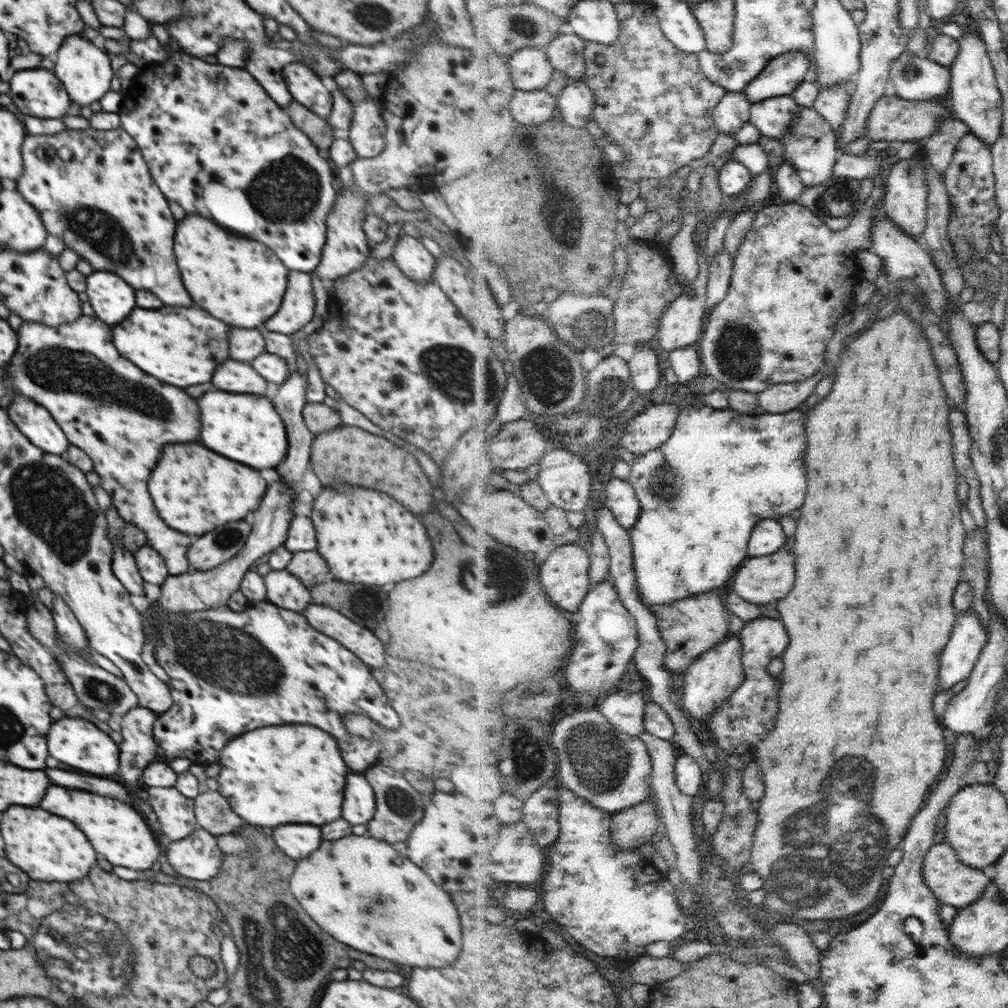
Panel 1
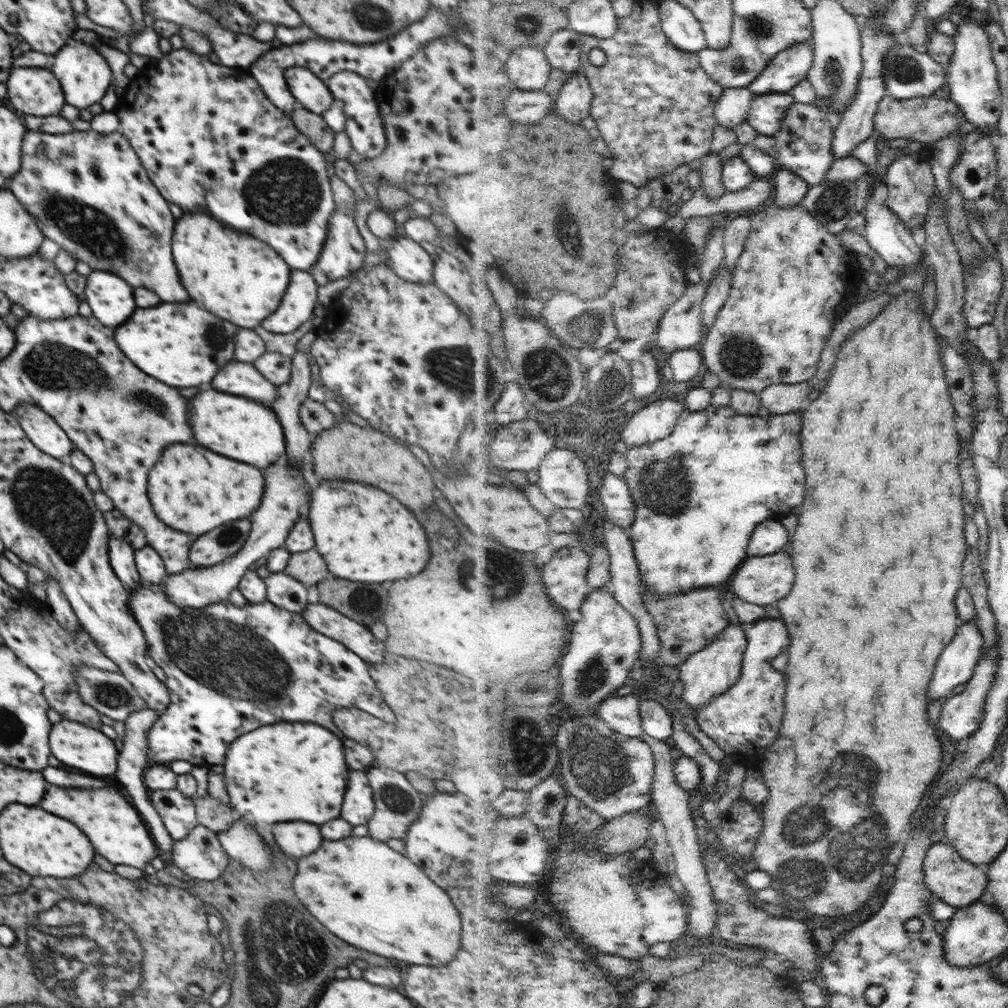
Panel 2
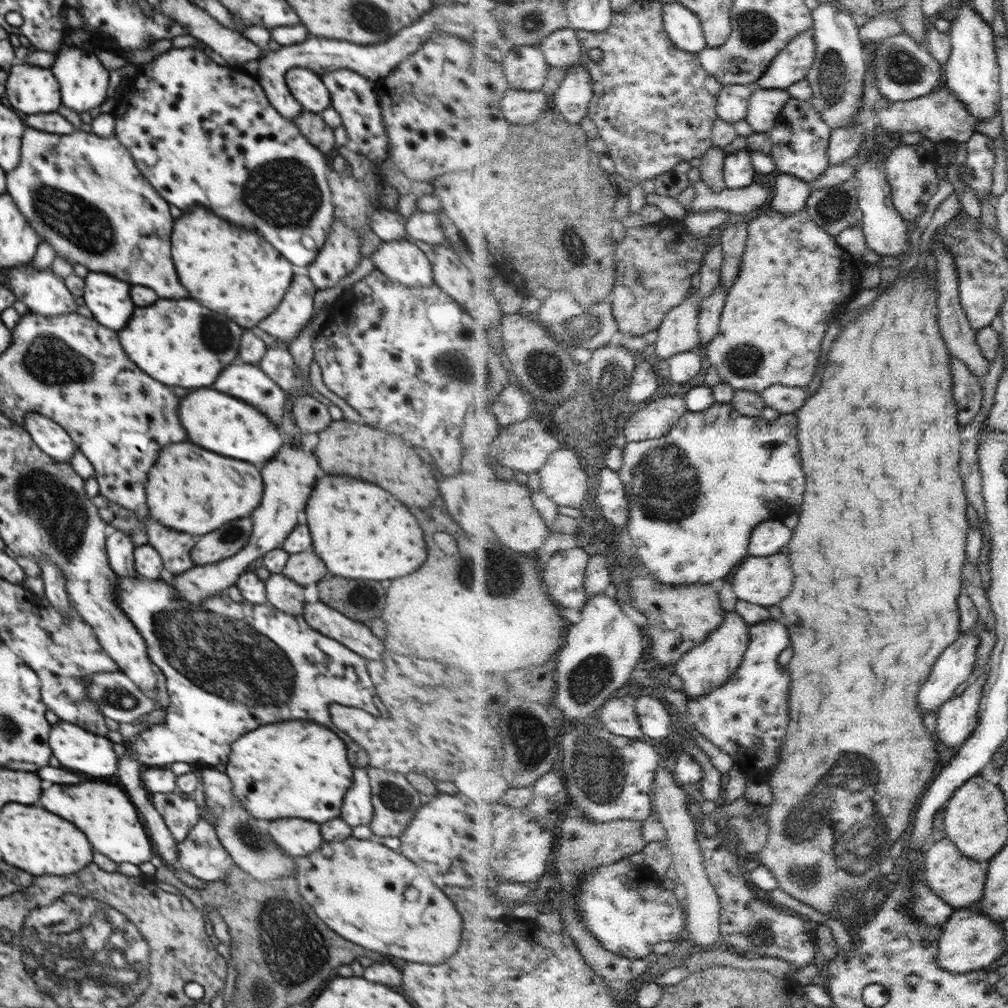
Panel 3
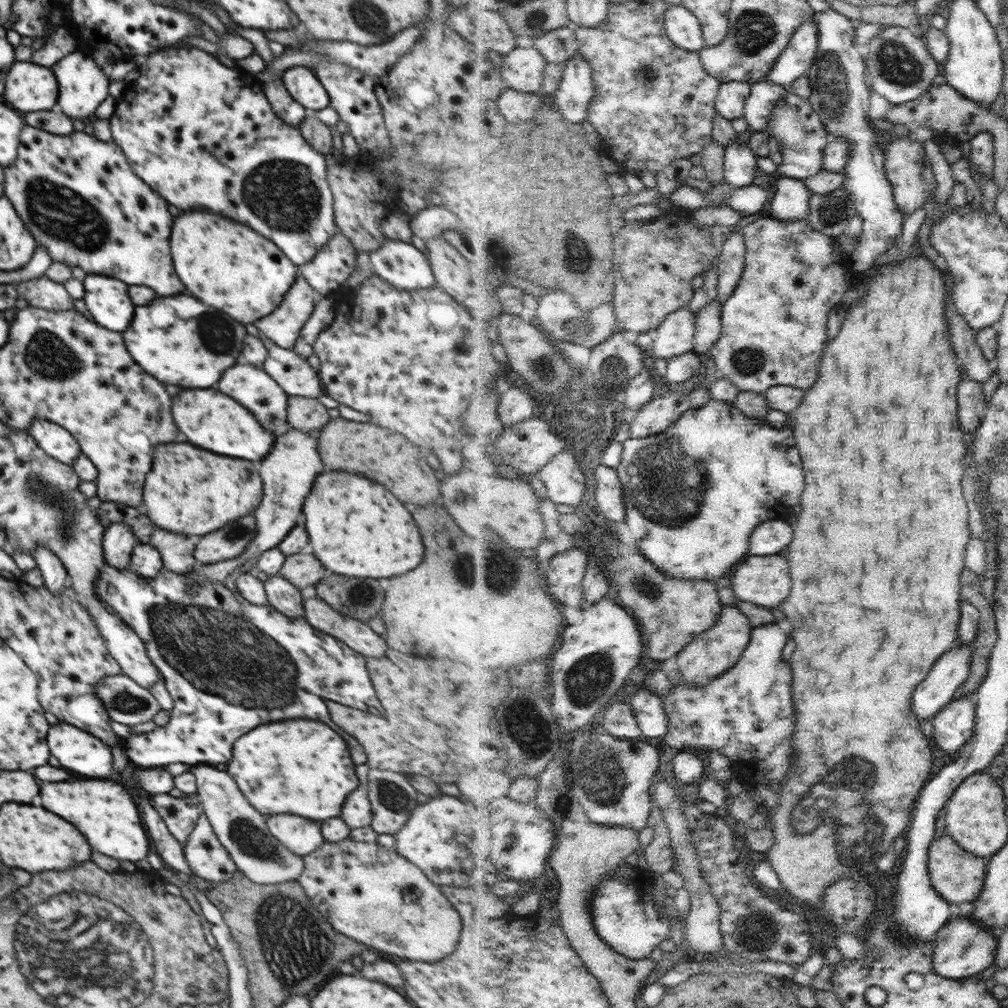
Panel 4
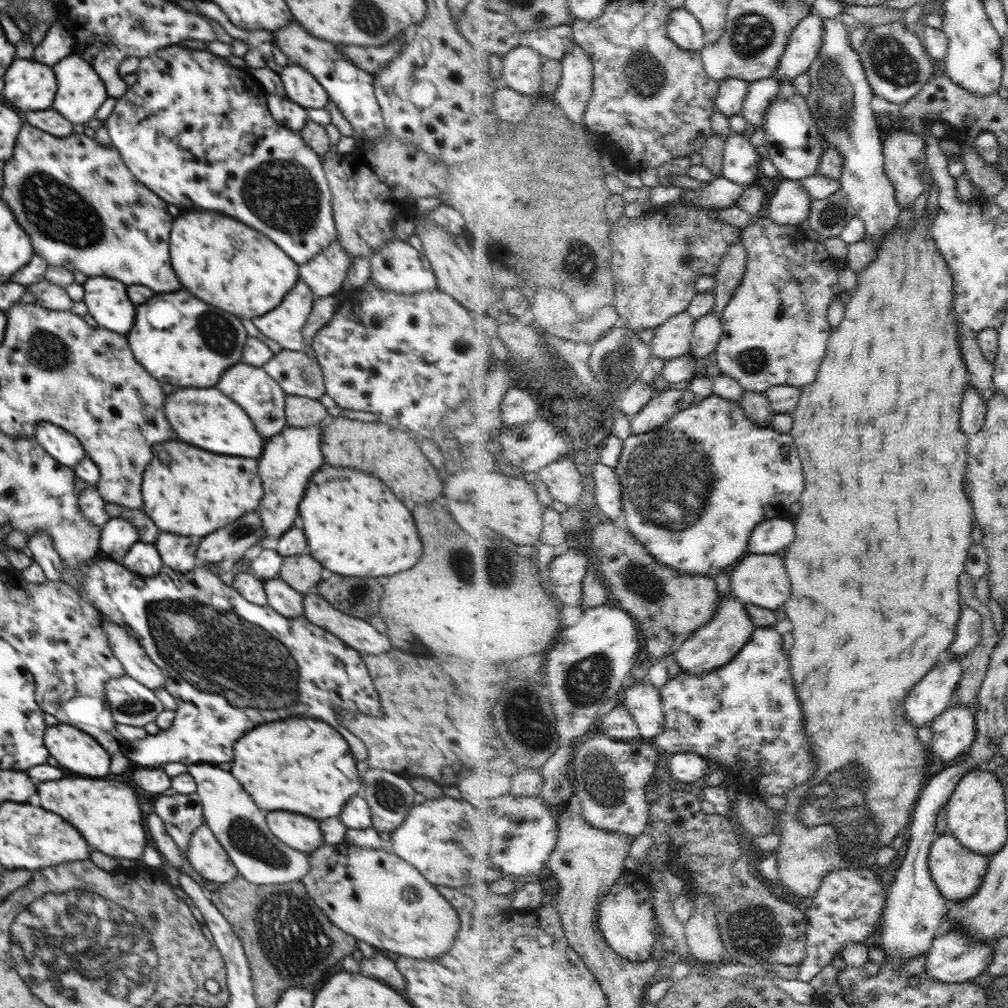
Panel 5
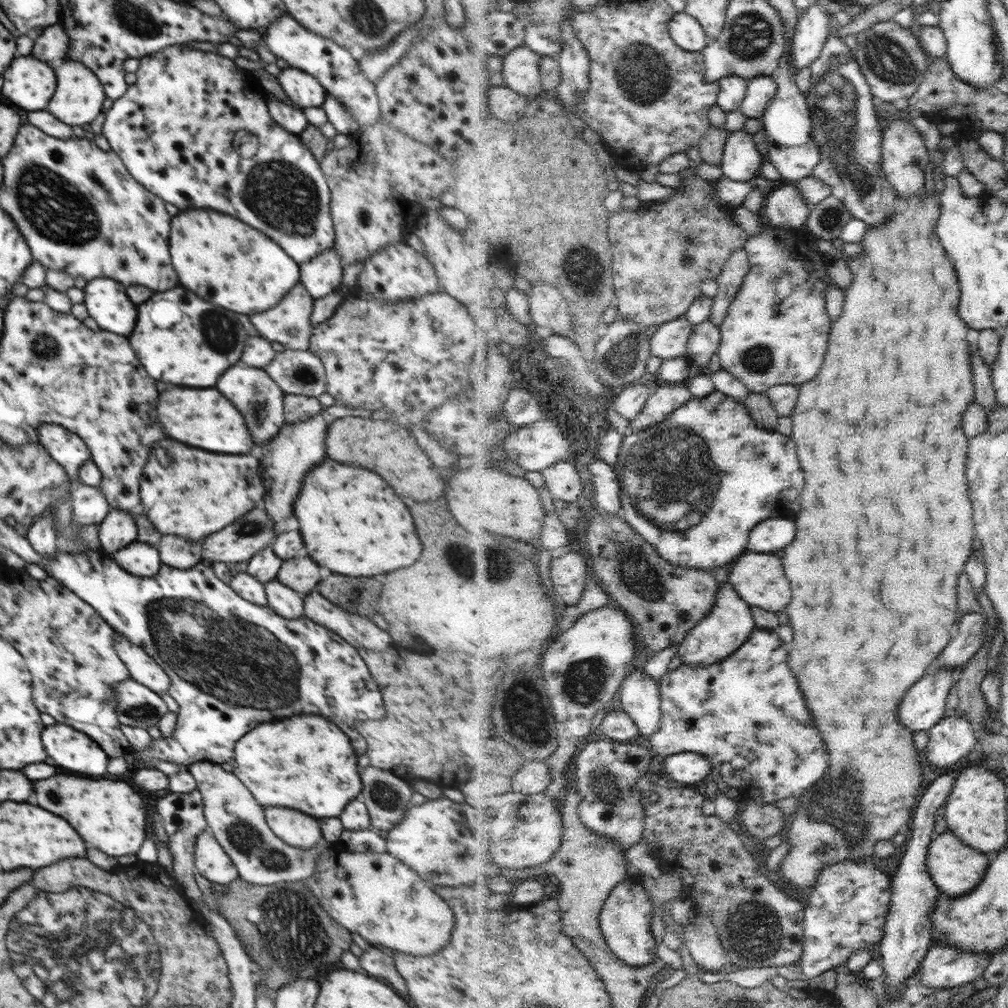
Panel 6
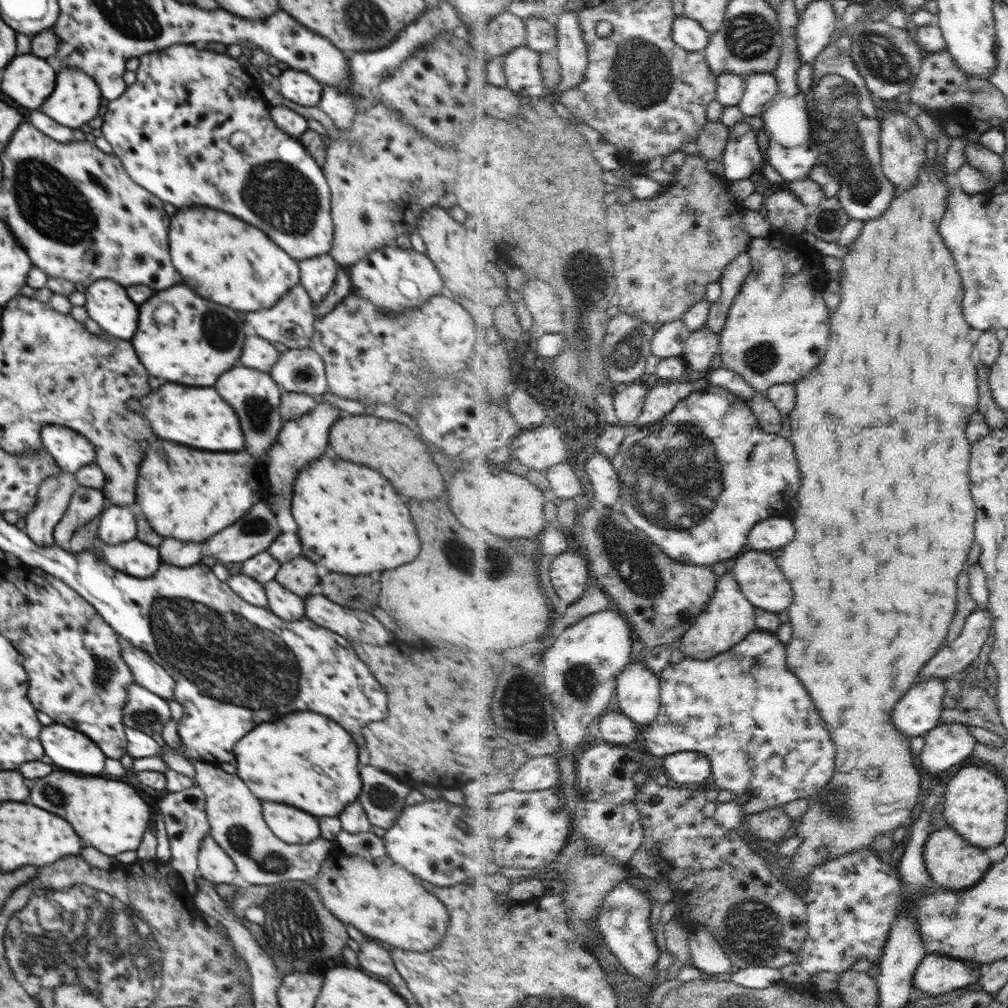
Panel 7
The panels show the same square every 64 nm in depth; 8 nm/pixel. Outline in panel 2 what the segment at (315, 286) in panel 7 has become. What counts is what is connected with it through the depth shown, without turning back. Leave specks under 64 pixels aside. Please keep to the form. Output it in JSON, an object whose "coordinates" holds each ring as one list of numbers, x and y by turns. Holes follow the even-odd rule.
{"coordinates":[[337,208,329,218,328,234,325,245,322,247,320,256,315,266,310,268,309,274,314,278,318,286,324,286,328,282,334,282,340,278,349,277,355,271,364,266,366,258,366,246,354,221,355,212,346,212]]}

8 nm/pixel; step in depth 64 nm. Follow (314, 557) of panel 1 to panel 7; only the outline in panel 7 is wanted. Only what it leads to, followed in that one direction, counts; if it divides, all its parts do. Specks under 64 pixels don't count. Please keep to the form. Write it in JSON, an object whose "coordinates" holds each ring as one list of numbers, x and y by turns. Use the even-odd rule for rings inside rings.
{"coordinates":[[304,556,282,563,274,577,284,588,305,598,317,590,319,581,316,565]]}

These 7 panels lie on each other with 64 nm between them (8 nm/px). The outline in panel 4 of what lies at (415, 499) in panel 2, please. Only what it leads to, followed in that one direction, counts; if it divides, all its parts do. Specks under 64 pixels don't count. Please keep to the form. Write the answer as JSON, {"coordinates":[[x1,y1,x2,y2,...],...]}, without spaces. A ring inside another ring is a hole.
{"coordinates":[[341,416,330,419,329,423,321,428,317,449,325,468,370,476,372,480,384,484,402,502,424,504,440,496,441,483,438,484,438,478,436,478,438,473,426,462,425,452,420,452,421,447,410,442,399,432,390,431,370,422,346,420]]}

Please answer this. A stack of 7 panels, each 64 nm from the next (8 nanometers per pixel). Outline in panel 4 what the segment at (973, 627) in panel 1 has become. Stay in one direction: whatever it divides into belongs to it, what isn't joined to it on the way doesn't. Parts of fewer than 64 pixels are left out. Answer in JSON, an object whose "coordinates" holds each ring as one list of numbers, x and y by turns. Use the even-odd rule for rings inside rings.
{"coordinates":[[973,644,950,648,938,660,928,680,918,684,918,692,914,696,914,710,920,720,933,719,953,702,956,690,970,674,972,646]]}

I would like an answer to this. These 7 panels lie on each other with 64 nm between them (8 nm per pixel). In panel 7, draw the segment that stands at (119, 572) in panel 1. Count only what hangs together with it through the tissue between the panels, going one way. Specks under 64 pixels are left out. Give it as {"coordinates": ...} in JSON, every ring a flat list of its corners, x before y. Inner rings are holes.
{"coordinates":[[111,504,102,512,97,531,97,536,102,542,120,544,136,539,137,520,129,505]]}

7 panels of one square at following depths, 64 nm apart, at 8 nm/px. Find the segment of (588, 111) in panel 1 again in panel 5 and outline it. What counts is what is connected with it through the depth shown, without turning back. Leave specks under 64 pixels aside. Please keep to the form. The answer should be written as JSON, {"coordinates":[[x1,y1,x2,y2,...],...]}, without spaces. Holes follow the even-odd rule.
{"coordinates":[[576,40,573,43,573,50,563,60,563,79,555,99,574,122,582,125,587,122,588,105,595,93,595,64,589,52,586,52]]}

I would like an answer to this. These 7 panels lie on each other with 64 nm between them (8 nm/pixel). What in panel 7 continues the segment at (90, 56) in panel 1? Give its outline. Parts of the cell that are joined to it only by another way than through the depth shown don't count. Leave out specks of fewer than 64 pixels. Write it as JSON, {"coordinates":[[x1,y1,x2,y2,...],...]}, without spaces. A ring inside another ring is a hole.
{"coordinates":[[76,67,57,72,54,92,44,102,42,112,58,124,74,129,91,124,101,107,99,86,92,76]]}

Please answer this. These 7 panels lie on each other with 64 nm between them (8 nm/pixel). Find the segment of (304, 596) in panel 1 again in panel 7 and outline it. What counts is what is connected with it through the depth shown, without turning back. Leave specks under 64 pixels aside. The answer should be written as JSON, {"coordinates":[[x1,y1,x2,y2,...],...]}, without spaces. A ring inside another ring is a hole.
{"coordinates":[[271,580,263,584,267,594,268,608,284,621,300,620,305,617,304,598,290,592,279,582]]}

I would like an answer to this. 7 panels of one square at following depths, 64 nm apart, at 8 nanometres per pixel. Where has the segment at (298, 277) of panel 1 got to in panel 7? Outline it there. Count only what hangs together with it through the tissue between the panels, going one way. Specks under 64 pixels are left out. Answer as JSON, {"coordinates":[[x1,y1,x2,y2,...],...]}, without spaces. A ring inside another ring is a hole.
{"coordinates":[[300,283,293,286,274,306,256,312,246,312,246,322,256,330,256,334,272,343,281,342,289,349,310,346,315,319,314,303]]}

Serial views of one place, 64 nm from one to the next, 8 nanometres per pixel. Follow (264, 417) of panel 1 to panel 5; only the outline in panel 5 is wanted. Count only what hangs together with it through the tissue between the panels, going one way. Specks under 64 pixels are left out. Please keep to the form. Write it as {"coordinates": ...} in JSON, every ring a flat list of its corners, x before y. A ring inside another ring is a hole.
{"coordinates":[[182,388,168,396,166,400,166,418,172,424,178,440,194,444,214,454,228,456,246,456,260,458,265,445,264,437,258,434,246,412,234,404,228,396,224,396,216,388]]}

